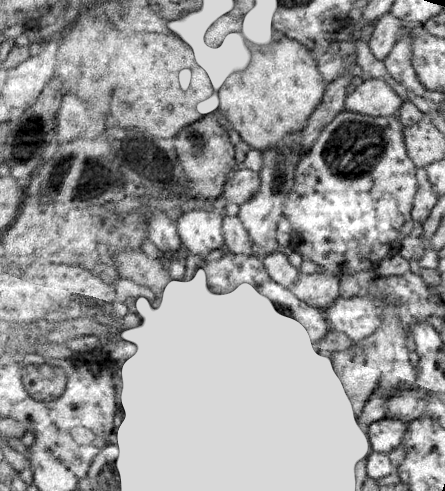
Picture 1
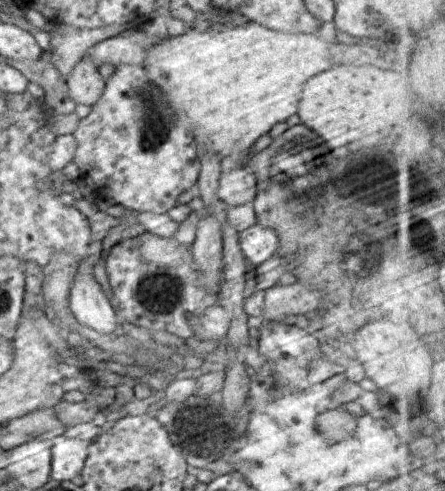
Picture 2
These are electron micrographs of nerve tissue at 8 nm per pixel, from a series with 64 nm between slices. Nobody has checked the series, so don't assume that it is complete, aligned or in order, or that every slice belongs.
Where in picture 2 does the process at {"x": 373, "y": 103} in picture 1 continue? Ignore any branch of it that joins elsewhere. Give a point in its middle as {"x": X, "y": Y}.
{"x": 113, "y": 52}

